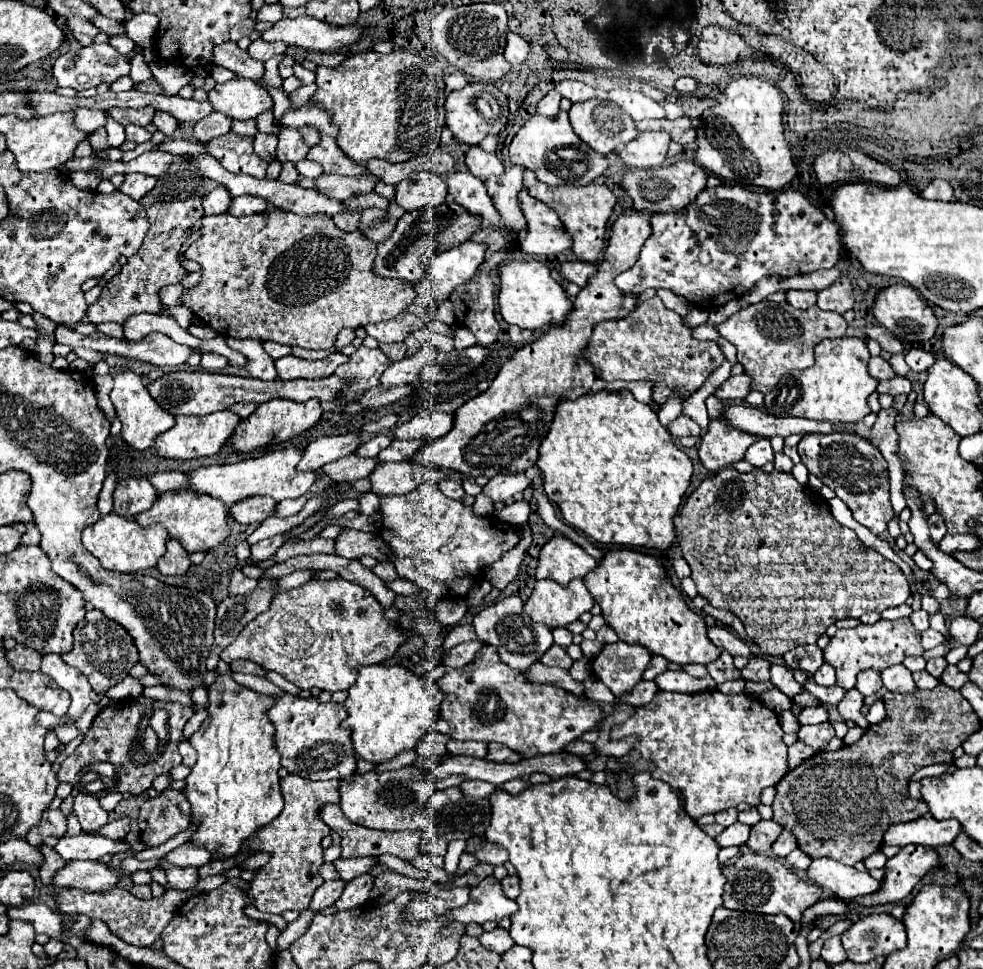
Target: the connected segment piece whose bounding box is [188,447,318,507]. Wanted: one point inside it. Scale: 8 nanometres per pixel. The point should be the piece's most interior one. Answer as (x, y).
(274, 474)

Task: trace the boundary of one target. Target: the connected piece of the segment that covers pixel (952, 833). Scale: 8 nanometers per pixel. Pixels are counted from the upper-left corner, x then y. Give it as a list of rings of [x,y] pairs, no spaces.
[[[920,817],[910,823],[892,825],[888,833],[884,833],[884,845],[906,847],[910,843],[922,847],[938,847],[950,845],[962,833],[962,825],[956,819],[936,821],[934,817]]]

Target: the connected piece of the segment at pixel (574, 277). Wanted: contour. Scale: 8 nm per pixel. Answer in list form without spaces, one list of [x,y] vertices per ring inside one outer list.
[[[566,261],[562,263],[560,271],[568,281],[576,283],[578,287],[584,287],[588,283],[588,277],[596,273],[596,265],[586,263],[586,261]]]

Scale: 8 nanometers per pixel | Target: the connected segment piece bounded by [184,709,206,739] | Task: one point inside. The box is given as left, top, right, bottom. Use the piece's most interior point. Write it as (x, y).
(193, 725)

